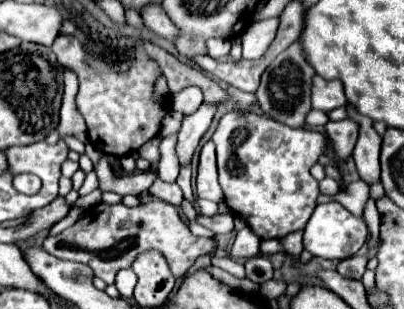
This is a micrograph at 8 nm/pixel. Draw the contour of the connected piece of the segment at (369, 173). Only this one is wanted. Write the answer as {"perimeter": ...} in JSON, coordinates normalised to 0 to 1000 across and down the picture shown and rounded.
{"perimeter":[[[859,340],[864,379],[884,385],[894,417],[889,417],[889,456],[874,482],[874,515],[884,534],[884,560],[894,573],[894,586],[903,586],[908,599],[923,599],[938,586],[938,495],[943,495],[943,443],[933,437],[933,424],[923,417],[923,392],[908,379],[889,379],[889,366],[879,366],[879,353],[869,353],[869,340]]]}

